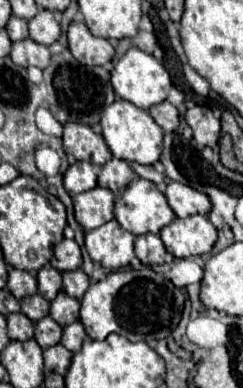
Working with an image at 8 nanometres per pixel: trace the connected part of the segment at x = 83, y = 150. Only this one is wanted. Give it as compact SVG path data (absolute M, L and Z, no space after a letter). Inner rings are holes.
M66 123L62 139L64 139L64 151L74 155L78 161L90 161L92 165L100 167L108 159L112 159L112 153L104 137L94 133L90 125Z

